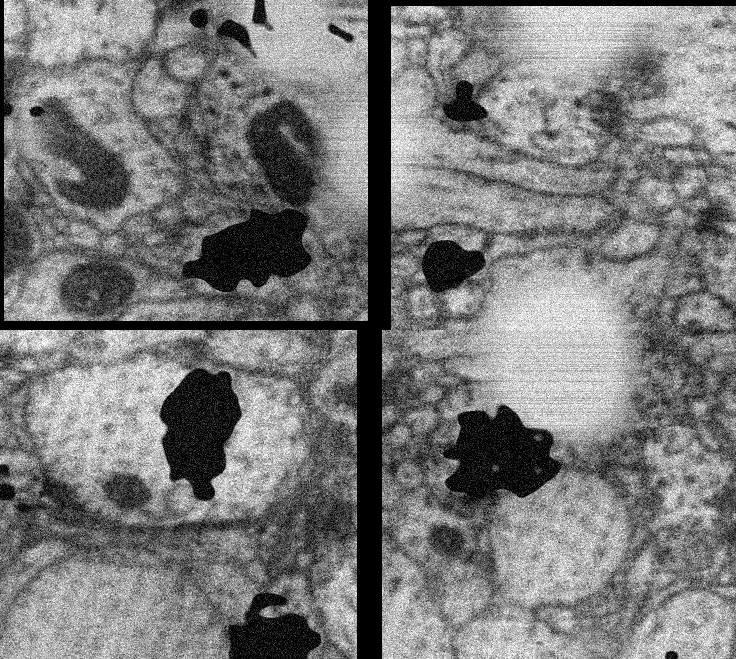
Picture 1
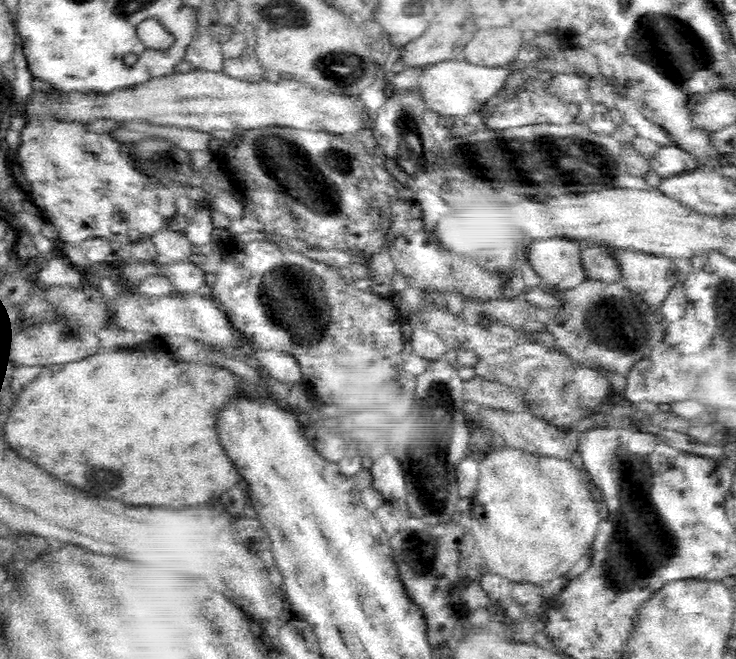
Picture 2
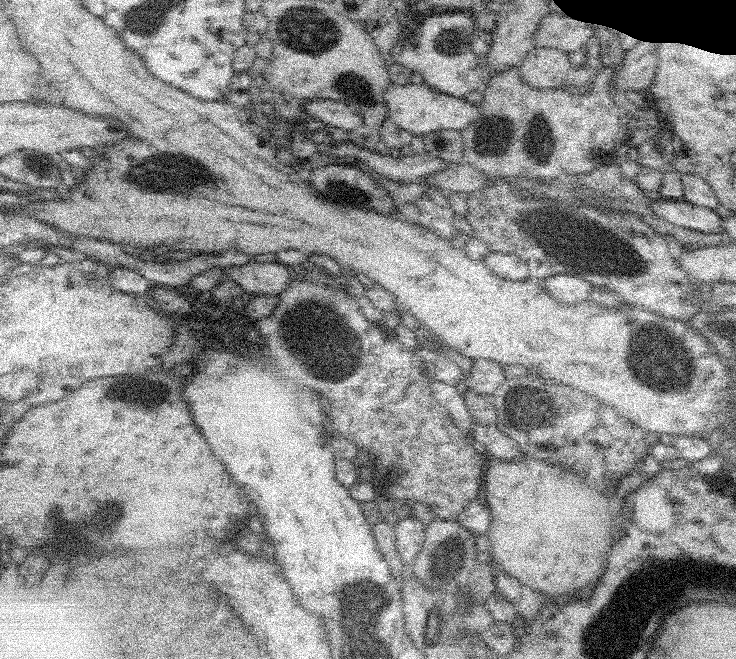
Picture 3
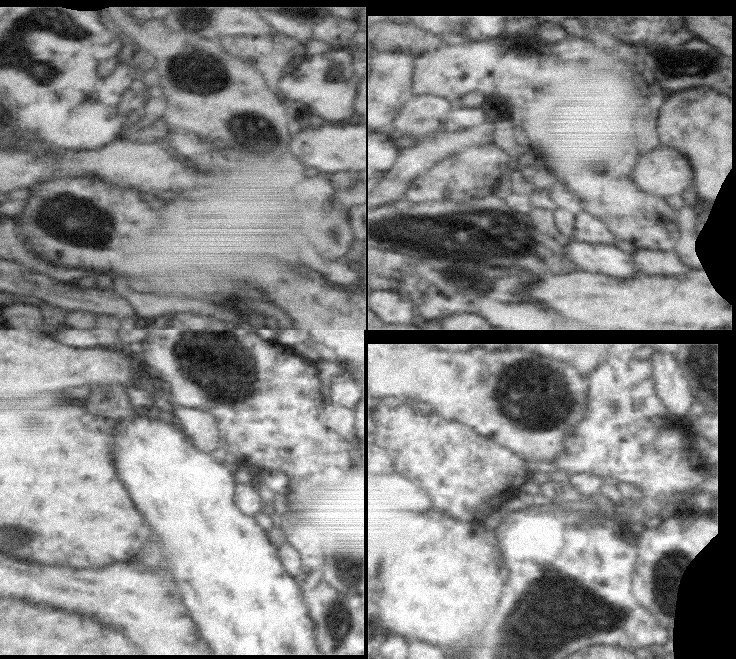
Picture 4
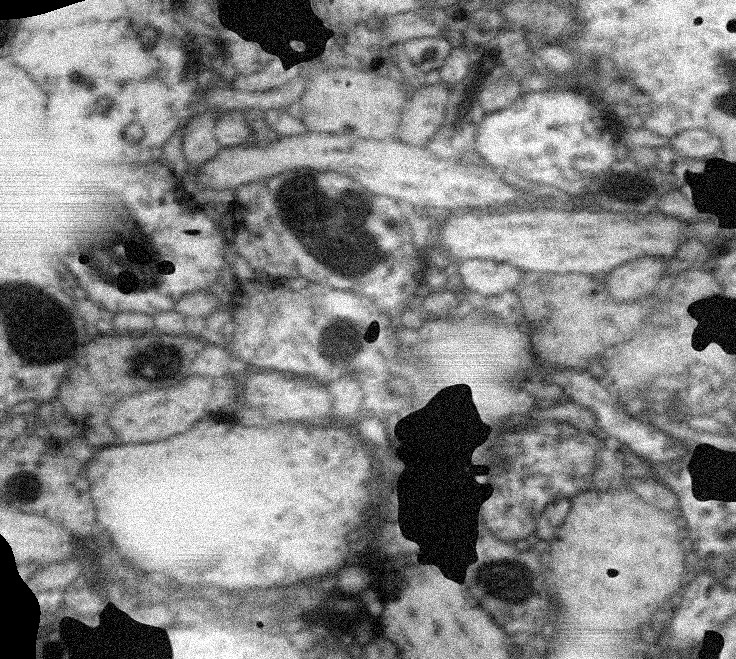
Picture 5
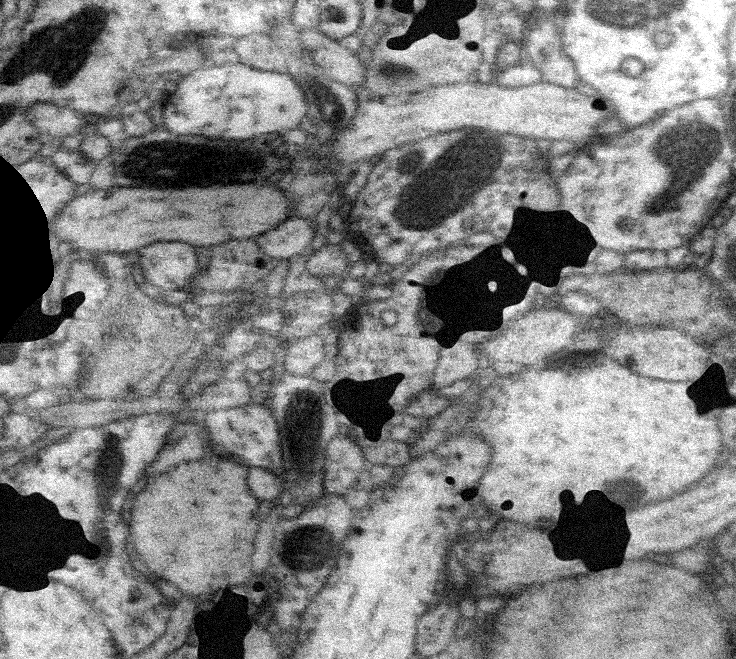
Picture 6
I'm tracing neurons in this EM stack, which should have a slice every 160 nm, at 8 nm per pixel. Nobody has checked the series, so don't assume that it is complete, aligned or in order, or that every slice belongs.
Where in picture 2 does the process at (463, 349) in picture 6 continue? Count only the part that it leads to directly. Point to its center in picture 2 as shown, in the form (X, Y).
(280, 366)

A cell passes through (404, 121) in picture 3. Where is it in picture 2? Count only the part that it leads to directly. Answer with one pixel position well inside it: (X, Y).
(455, 89)

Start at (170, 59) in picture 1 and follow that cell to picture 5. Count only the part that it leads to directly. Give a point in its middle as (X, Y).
(230, 130)

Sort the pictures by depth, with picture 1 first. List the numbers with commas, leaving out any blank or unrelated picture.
1, 5, 6, 2, 4, 3

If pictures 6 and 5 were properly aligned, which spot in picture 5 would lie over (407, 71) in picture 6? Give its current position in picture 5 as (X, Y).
(362, 119)

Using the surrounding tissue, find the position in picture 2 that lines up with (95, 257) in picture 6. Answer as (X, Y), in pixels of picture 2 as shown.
(647, 258)

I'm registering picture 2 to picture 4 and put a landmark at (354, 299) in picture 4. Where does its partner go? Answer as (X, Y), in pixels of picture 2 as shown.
(428, 236)

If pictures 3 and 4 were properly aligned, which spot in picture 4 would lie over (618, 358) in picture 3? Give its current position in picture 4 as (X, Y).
(496, 396)

